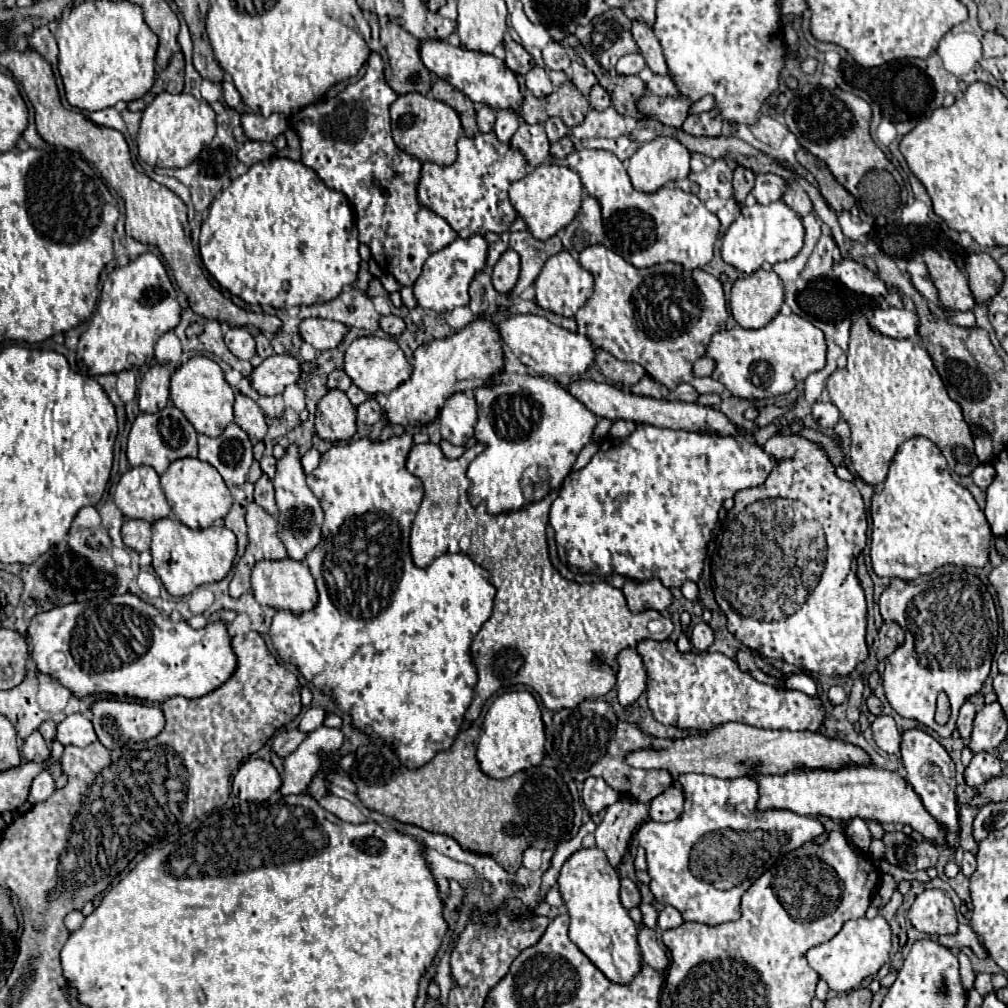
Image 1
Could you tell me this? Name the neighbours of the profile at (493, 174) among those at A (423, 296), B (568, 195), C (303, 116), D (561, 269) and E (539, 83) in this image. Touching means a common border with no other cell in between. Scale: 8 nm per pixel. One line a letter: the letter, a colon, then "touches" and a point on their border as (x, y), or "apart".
A: touches (470, 236)
B: touches (508, 194)
C: touches (428, 208)
D: apart
E: apart

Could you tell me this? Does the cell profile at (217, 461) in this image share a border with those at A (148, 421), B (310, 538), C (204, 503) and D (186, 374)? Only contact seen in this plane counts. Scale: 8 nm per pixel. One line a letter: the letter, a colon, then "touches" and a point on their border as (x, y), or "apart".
A: touches (197, 445)
B: apart
C: touches (215, 469)
D: touches (218, 435)

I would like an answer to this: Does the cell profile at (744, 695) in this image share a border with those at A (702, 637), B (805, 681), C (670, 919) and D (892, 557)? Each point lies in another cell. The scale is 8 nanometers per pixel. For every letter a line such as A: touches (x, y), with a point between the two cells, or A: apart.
A: touches (698, 651)
B: touches (802, 692)
C: apart
D: apart

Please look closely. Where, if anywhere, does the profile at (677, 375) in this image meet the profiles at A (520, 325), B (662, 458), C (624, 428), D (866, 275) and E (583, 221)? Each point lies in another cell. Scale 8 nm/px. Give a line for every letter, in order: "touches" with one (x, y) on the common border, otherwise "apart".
A: touches (588, 338)
B: apart
C: apart
D: apart
E: touches (589, 246)

